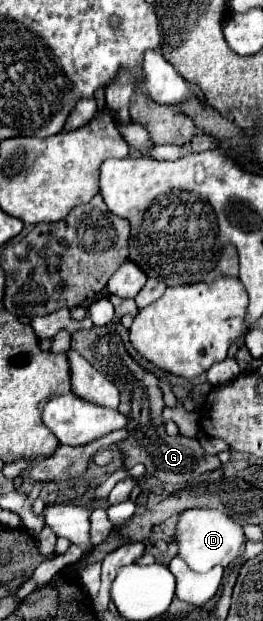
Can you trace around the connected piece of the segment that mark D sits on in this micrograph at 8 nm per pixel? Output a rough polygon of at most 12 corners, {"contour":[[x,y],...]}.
{"contour":[[188,509],[174,533],[194,569],[228,567],[246,541],[218,509]]}

